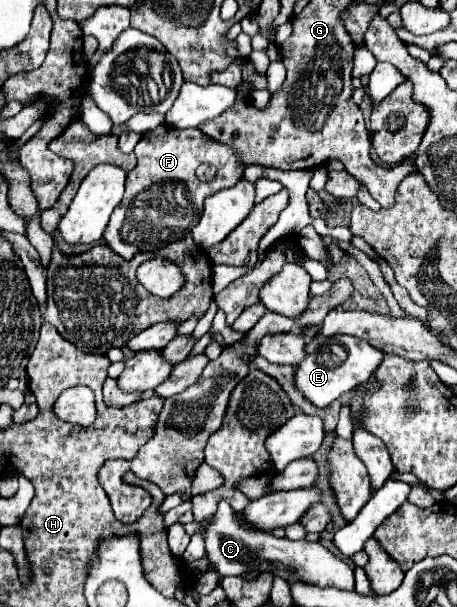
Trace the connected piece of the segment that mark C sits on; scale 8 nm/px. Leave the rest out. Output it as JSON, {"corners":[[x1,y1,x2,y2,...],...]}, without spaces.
{"corners":[[220,500,218,512,212,522,208,524,196,524,190,522,184,524,184,530,188,534,196,534,200,528,204,528,204,542,206,542,206,554,210,558,210,564,216,566,220,576,240,576,244,568,258,566,264,572,274,572,276,576,288,580,312,580,312,584,320,586,334,586,334,588,354,588,354,576,352,568,336,558,330,550,326,550,320,542,306,542,306,540,286,540,276,538,272,532,256,532,254,528,248,528,238,514,232,510,232,506,226,500]]}

